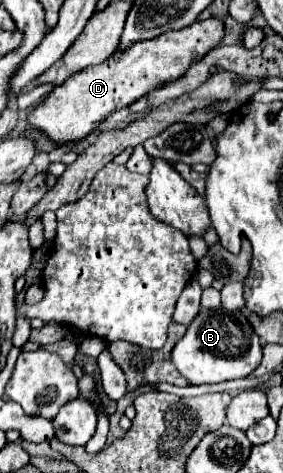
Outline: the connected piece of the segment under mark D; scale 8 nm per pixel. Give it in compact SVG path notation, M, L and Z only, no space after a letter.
M220 19L196 21L180 31L166 31L156 39L146 39L144 43L134 43L120 55L110 55L104 63L96 67L86 67L76 75L70 75L64 85L52 89L52 93L30 111L28 121L44 131L52 141L78 141L88 133L96 131L100 123L114 111L128 107L162 83L180 79L196 57L214 49L224 35L224 25Z

